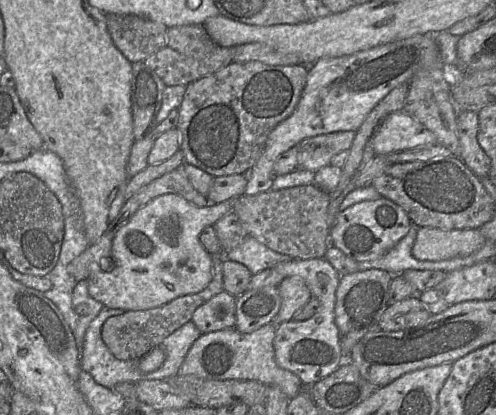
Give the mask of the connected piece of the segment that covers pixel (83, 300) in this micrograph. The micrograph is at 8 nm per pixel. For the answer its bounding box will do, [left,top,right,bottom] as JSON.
[72,280,104,366]

